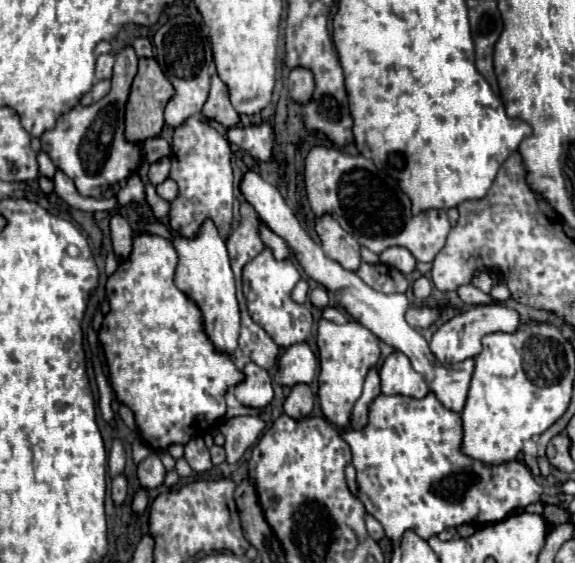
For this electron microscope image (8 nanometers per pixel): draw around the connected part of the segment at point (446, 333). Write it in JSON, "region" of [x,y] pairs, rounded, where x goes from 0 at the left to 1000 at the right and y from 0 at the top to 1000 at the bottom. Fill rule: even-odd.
{"region":[[[824,542],[807,556],[797,556],[793,563],[786,563],[783,570],[776,570],[769,581],[762,581],[762,588],[755,591],[751,606],[748,606],[748,620],[758,631],[758,638],[765,645],[800,645],[810,638],[828,634],[838,623],[838,595],[845,588],[897,588],[901,581],[908,581],[911,574],[904,570],[904,560],[877,542]]]}

